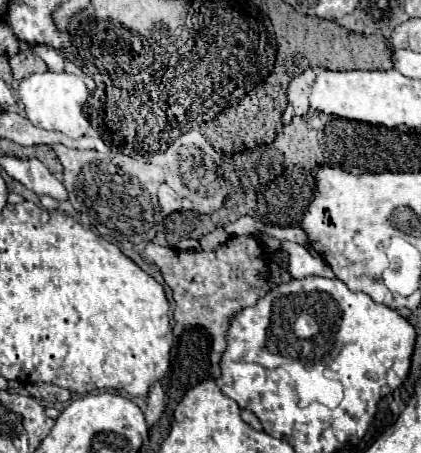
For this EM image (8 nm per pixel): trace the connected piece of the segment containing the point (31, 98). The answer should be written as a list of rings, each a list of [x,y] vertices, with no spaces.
[[[37,72],[21,80],[19,96],[25,106],[27,118],[43,130],[59,130],[69,138],[81,138],[89,130],[89,120],[83,112],[83,104],[89,98],[89,90],[81,76],[67,72]]]

